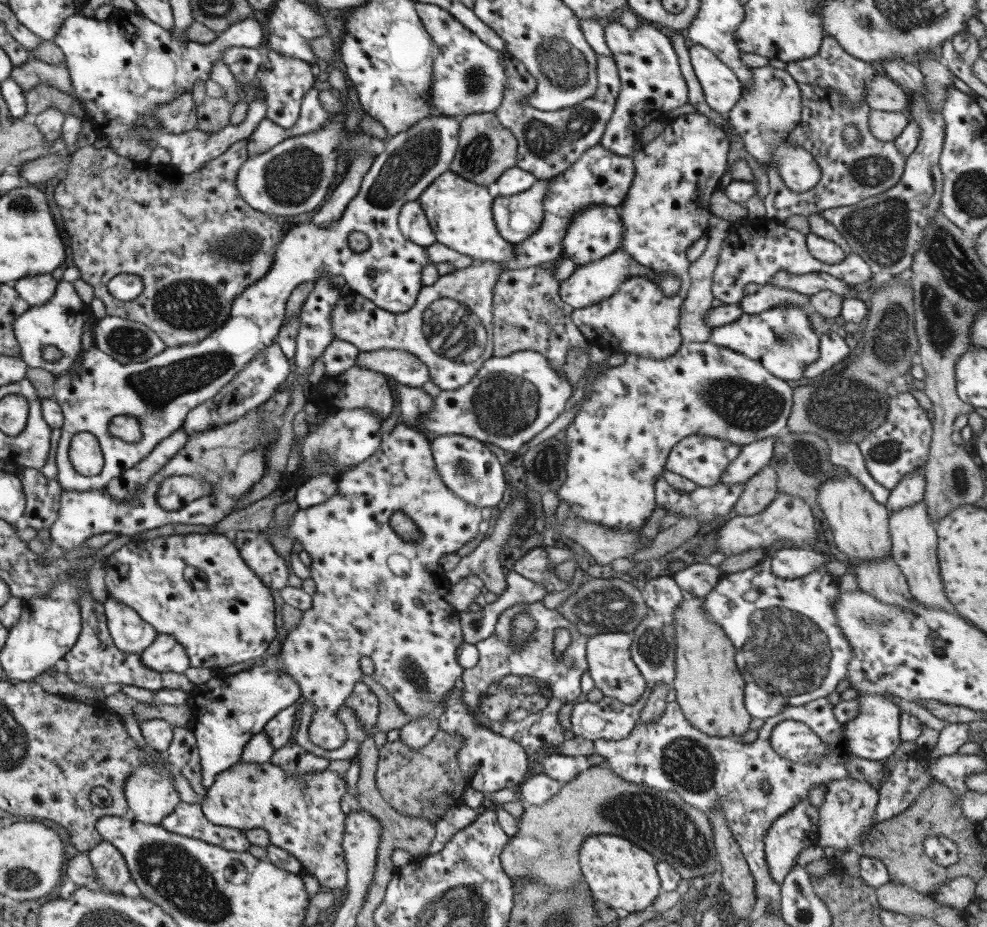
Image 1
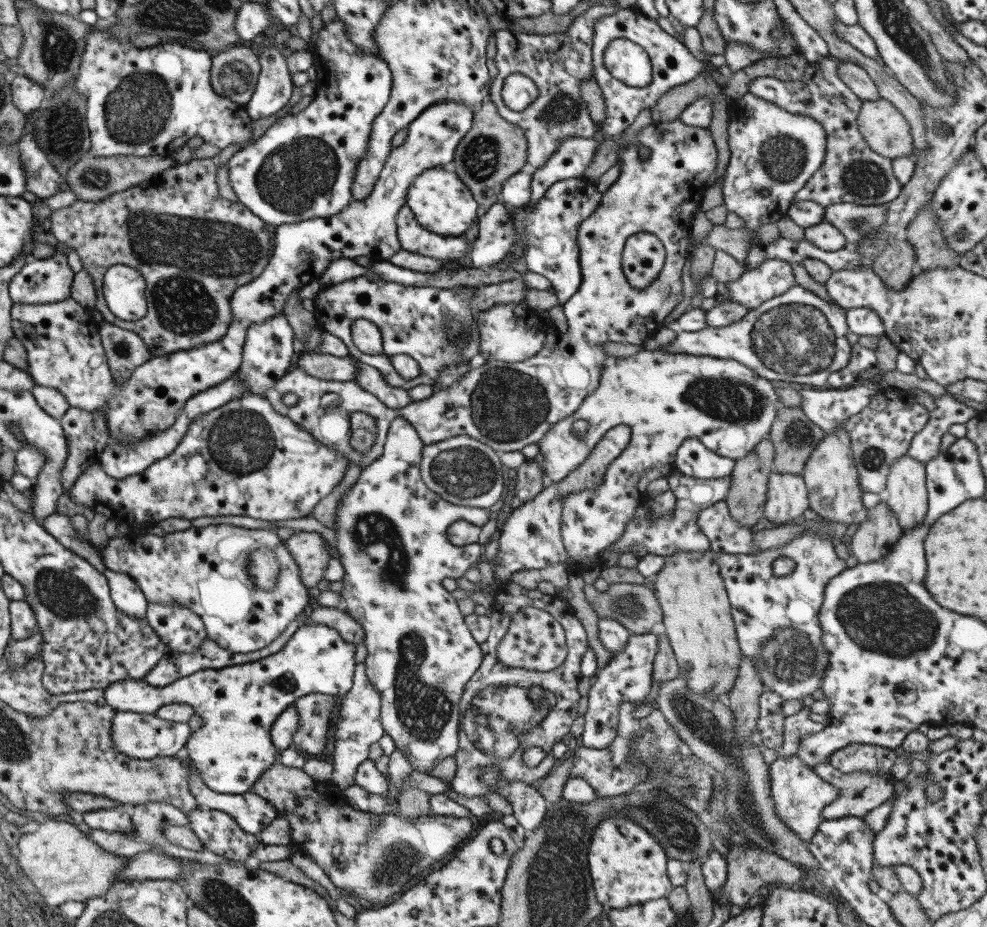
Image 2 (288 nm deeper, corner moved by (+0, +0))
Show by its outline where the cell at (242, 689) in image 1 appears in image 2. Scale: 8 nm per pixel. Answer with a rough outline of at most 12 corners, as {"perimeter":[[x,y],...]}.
{"perimeter":[[307,624],[257,662],[103,690],[115,712],[187,704],[207,788],[247,794],[269,730],[307,694],[343,696],[355,644]]}

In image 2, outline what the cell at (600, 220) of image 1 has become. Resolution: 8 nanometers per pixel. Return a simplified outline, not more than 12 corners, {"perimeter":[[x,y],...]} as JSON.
{"perimeter":[[559,180],[527,214],[523,266],[545,276],[561,306],[583,276],[577,232],[603,194]]}

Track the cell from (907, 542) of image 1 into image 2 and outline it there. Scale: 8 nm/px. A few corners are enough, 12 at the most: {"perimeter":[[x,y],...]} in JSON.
{"perimeter":[[907,454],[887,474],[883,502],[903,534],[929,508],[925,466]]}

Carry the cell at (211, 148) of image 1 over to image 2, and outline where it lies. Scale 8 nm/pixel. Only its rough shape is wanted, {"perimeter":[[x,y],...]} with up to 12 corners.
{"perimeter":[[273,46],[245,104],[251,122],[271,118],[291,96],[287,58]]}

